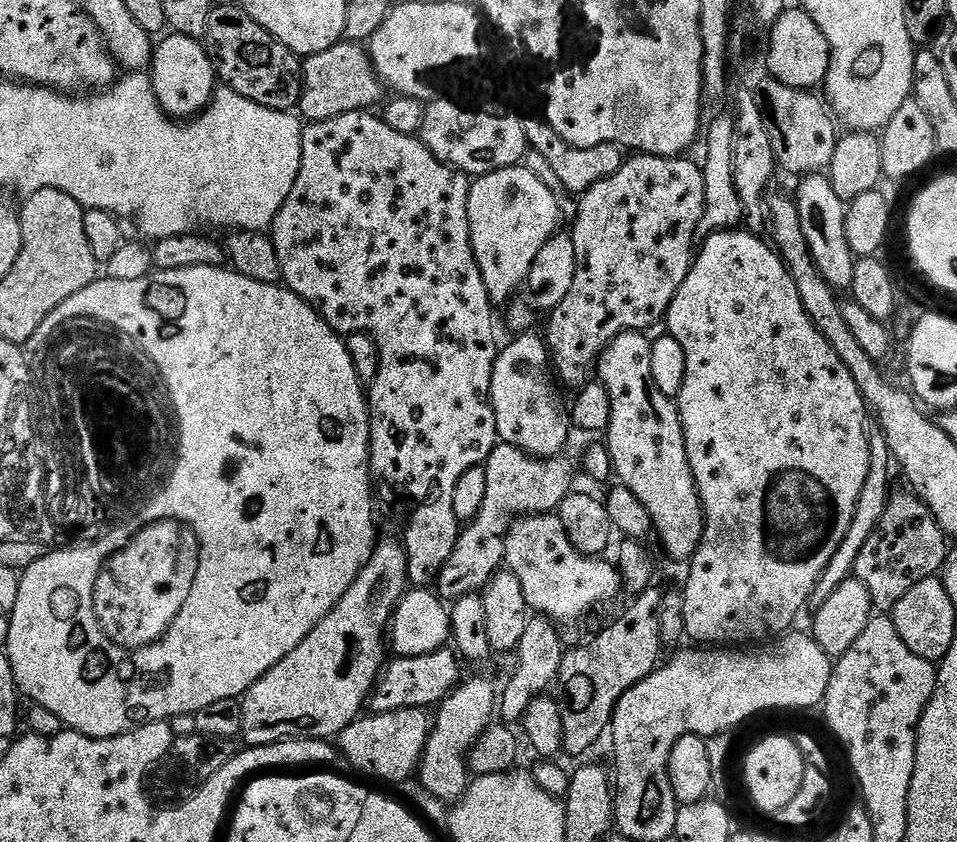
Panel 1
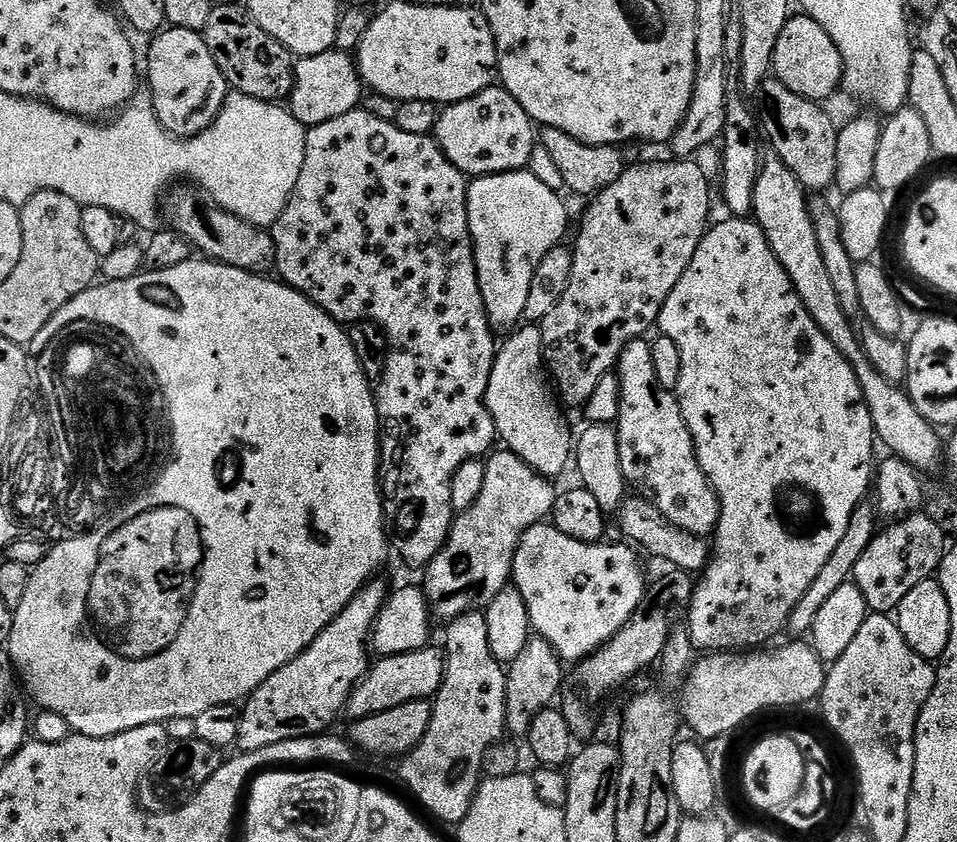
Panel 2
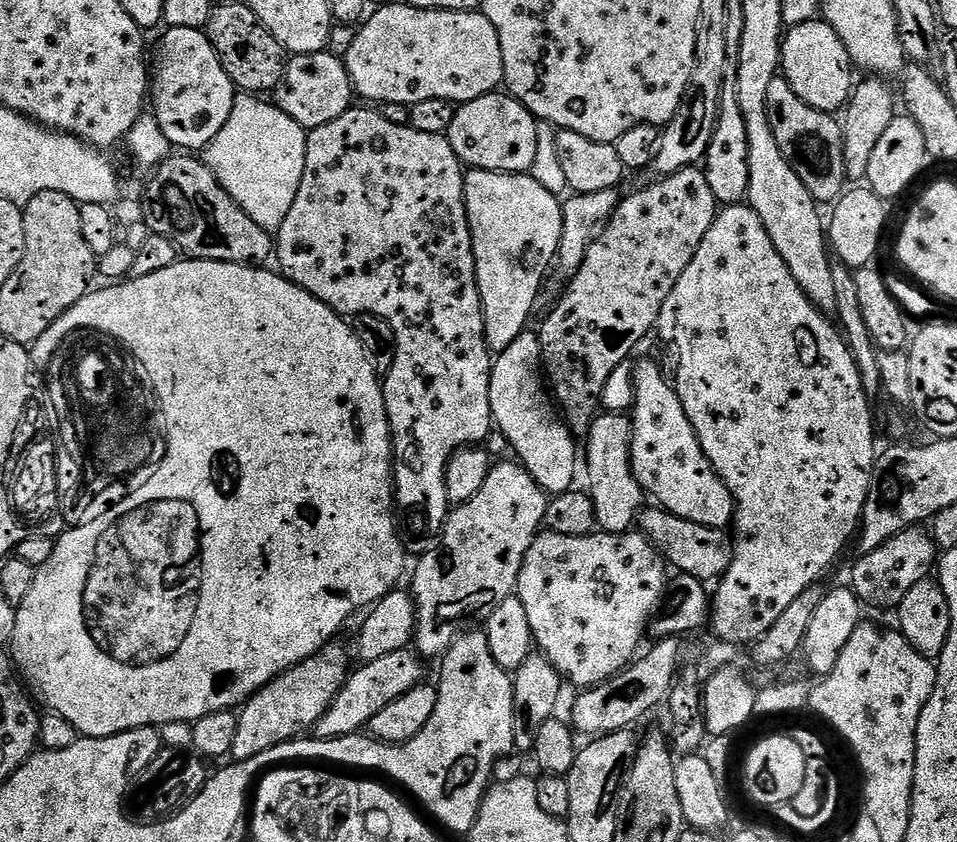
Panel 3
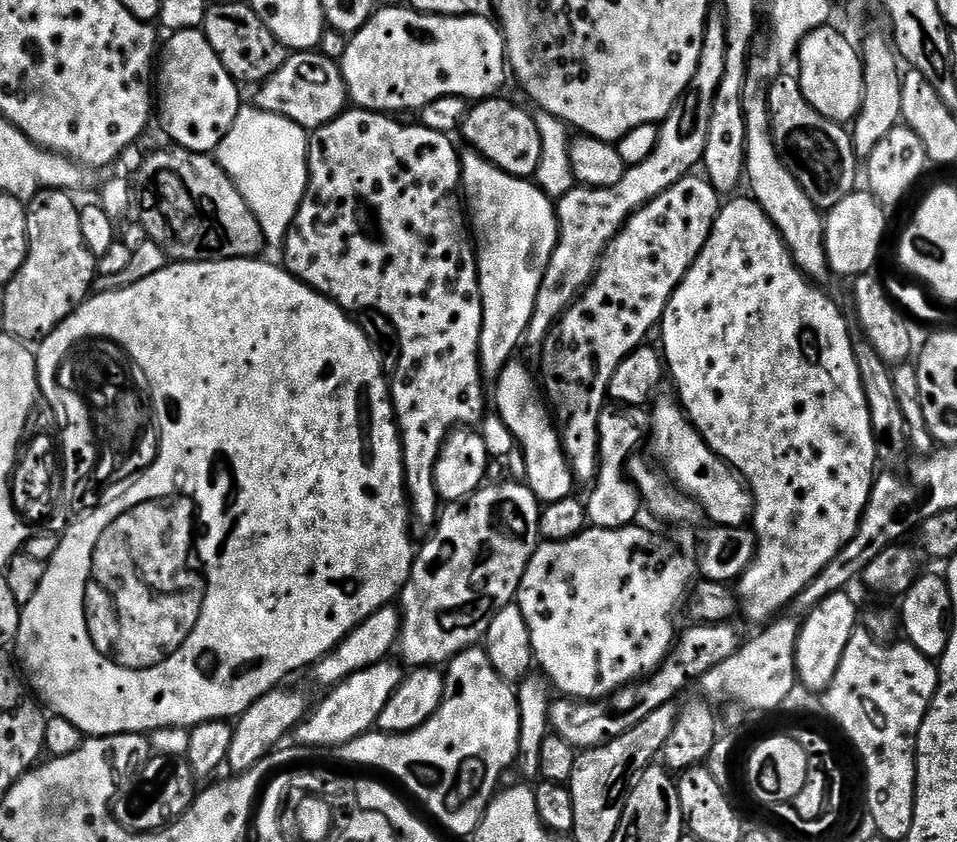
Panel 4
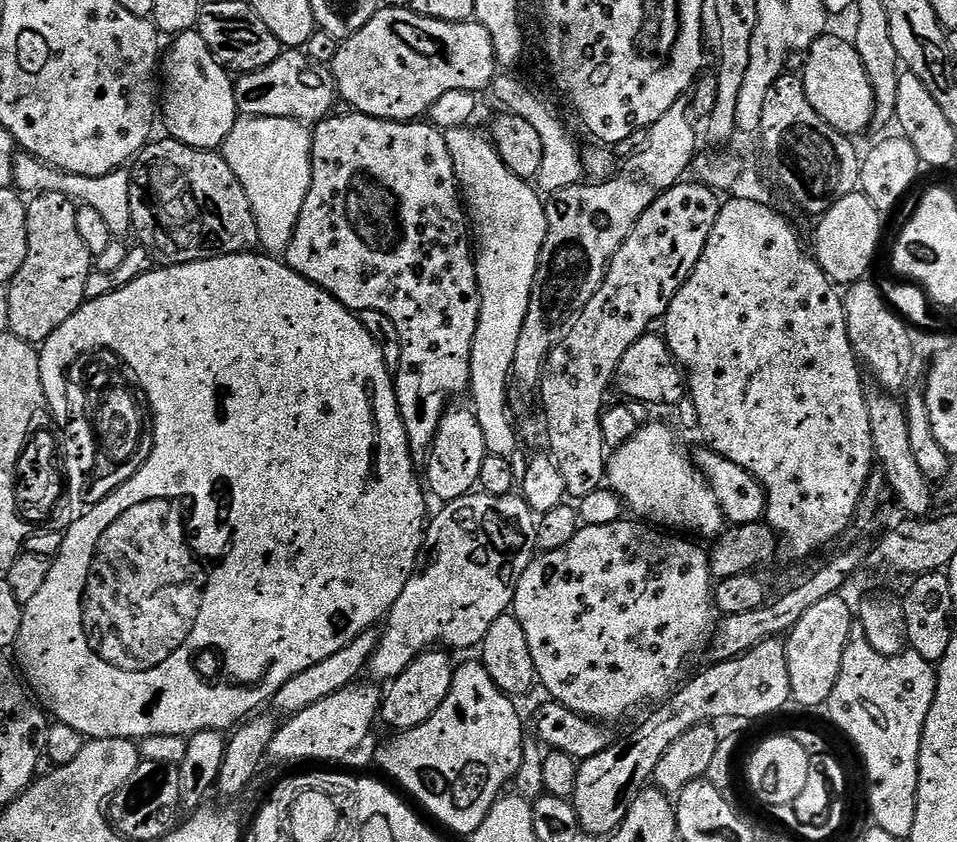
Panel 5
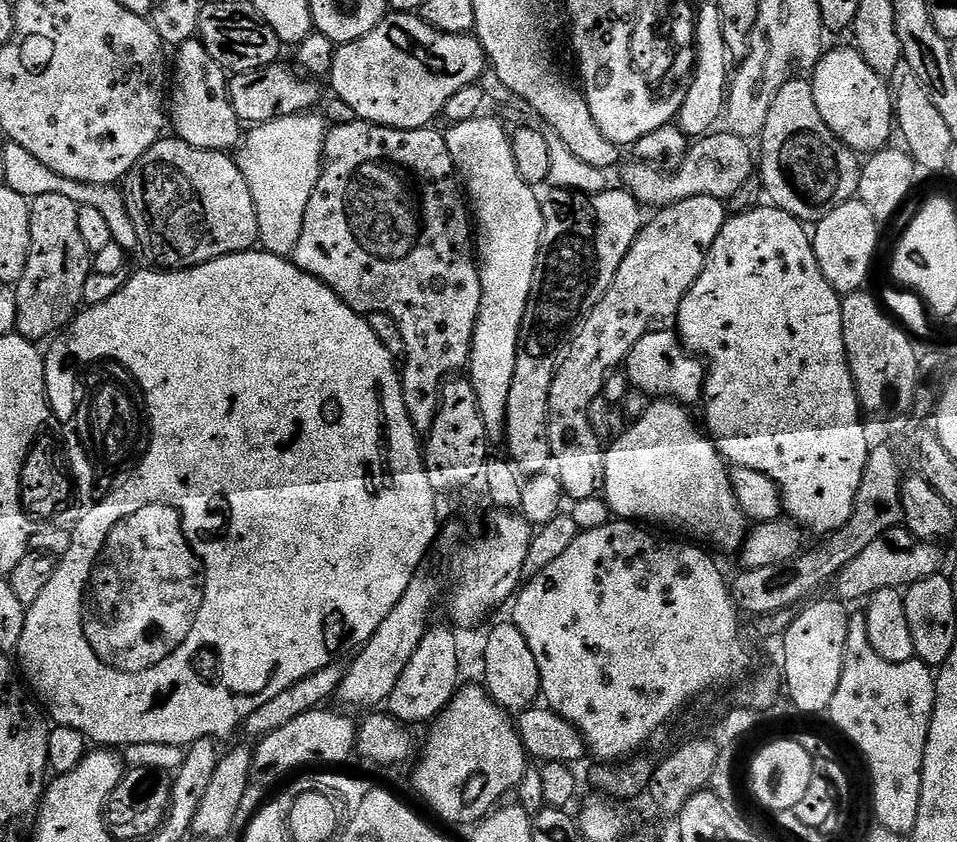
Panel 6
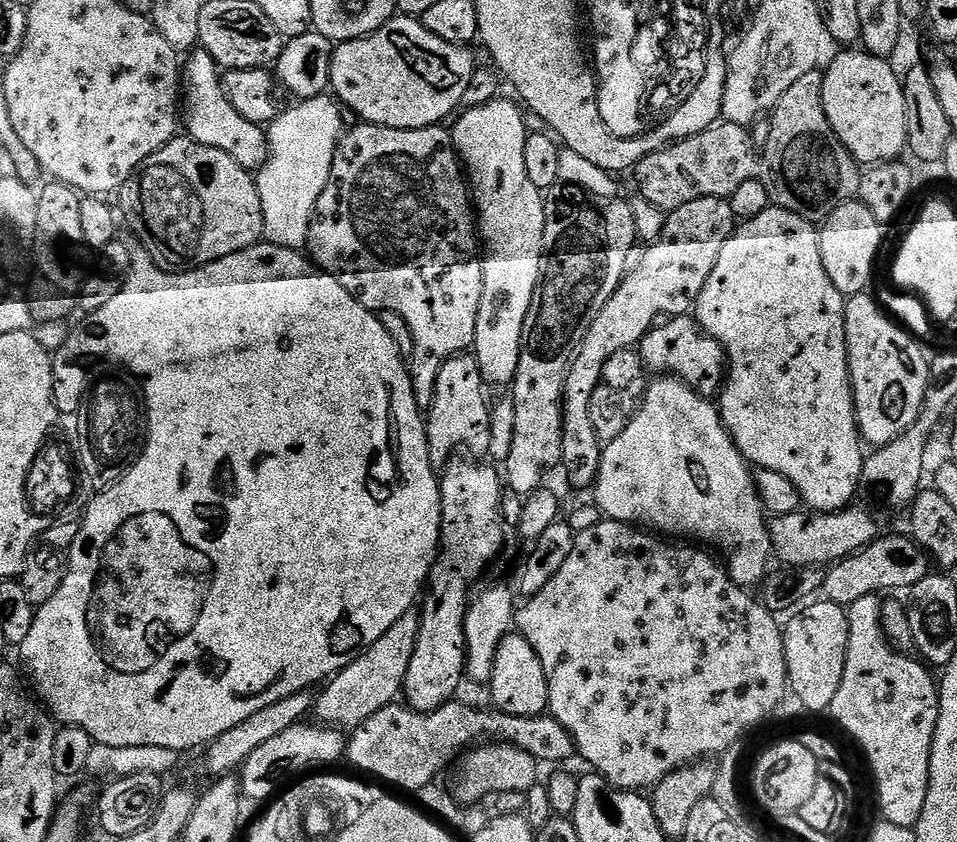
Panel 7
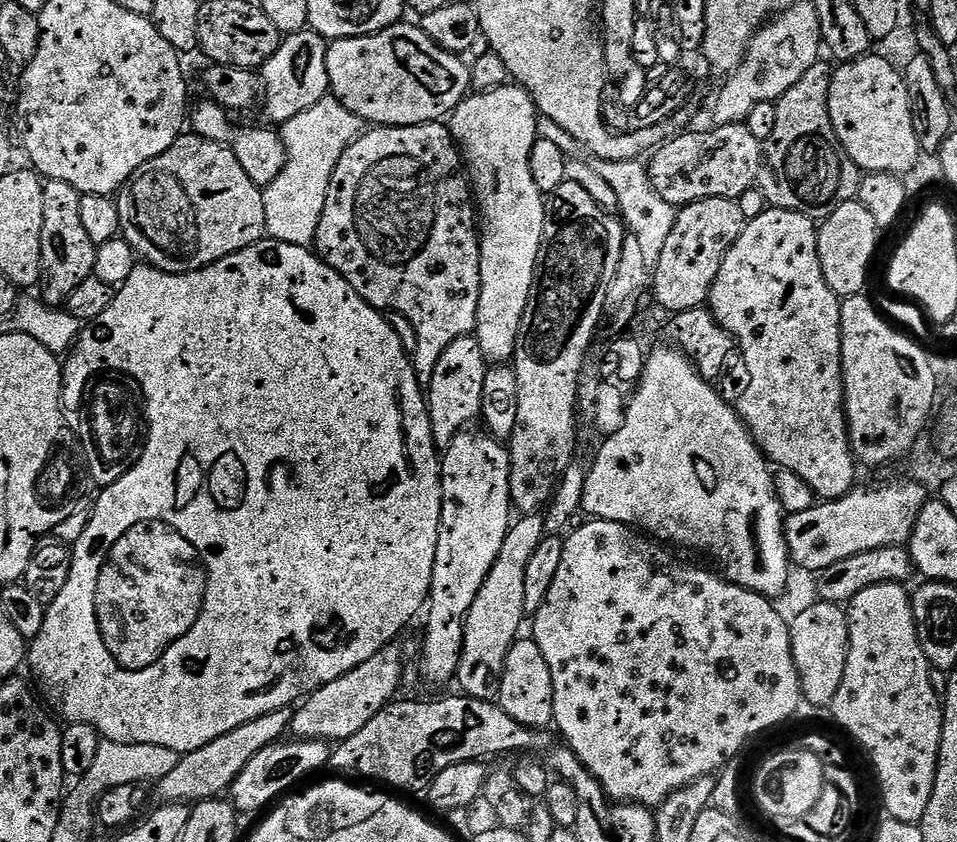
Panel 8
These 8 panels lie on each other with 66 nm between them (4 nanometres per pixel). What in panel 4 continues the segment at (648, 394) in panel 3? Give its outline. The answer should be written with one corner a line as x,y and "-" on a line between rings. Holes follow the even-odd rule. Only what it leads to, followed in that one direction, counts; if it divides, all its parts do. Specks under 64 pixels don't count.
657,399
651,405
652,408
652,452
656,455
655,463
666,473
669,481
679,491
683,492
690,500
695,500
700,505
701,513
705,517
712,519
713,525
721,528
742,528
751,521
752,509
754,501
752,492
731,466
724,461
718,454
714,454
714,450
710,450
710,446
700,436
698,431
688,419
683,408
675,399
660,400

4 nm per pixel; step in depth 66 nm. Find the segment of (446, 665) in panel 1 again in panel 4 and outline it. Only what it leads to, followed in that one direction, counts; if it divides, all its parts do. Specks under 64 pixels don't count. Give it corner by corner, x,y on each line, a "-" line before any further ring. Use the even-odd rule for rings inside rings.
389,658
366,670
358,670
353,676
347,676
342,683
331,689
325,695
328,697
317,708
315,705
304,721
296,727
295,743
305,744
308,748
339,750
346,742
358,738
363,732
373,731
380,723
382,710
386,710
386,702
390,702
405,675
405,669
395,659

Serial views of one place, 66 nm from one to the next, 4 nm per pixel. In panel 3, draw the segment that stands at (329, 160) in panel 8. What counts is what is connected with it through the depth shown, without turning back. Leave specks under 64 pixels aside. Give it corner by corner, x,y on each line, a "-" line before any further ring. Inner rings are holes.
256,94
237,95
234,110
226,118
226,126
218,130
214,142
203,149
202,159
218,182
258,226
273,234
279,232
294,198
306,166
308,132
275,103

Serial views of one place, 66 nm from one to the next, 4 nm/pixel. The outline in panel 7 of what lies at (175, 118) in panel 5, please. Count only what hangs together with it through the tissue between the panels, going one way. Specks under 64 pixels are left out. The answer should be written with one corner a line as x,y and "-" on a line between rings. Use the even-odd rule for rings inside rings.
192,50
182,68
182,128
202,146
214,146
238,162
247,172
255,173
268,157
268,137
259,124
251,124
226,98
222,72
209,52

